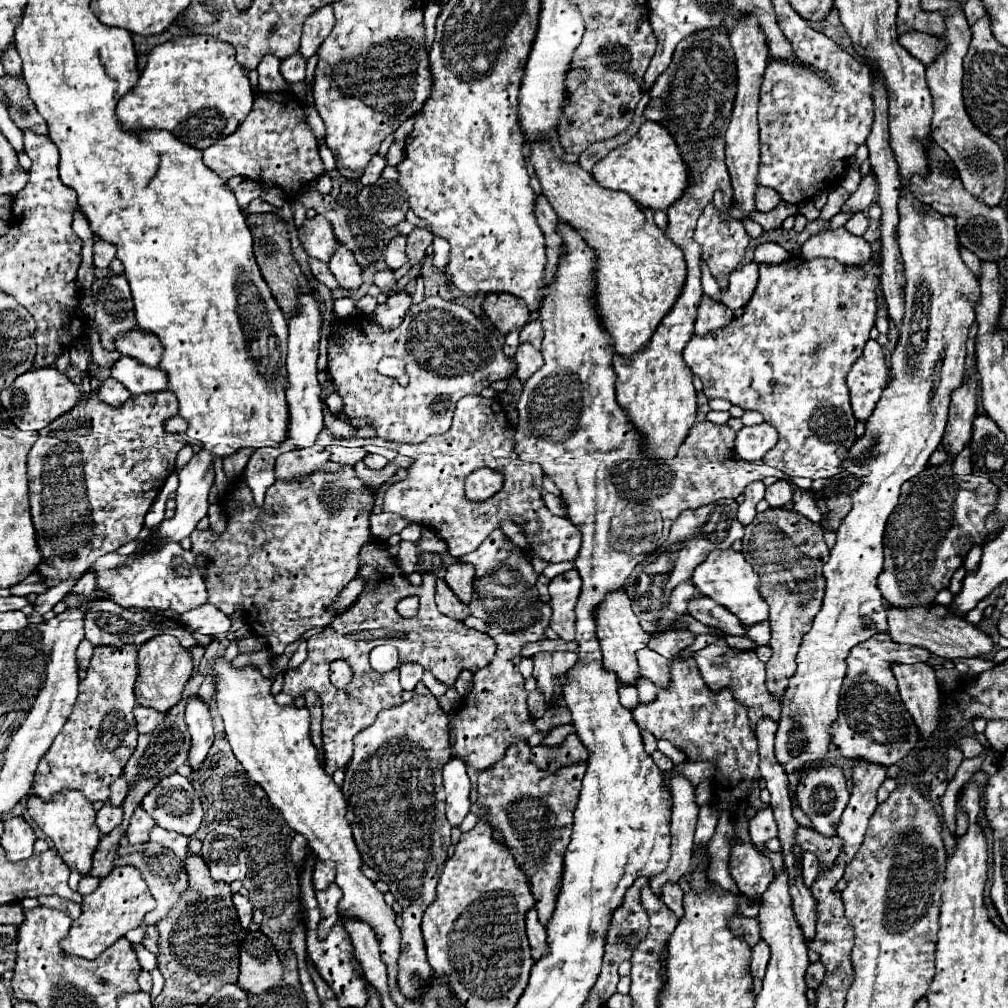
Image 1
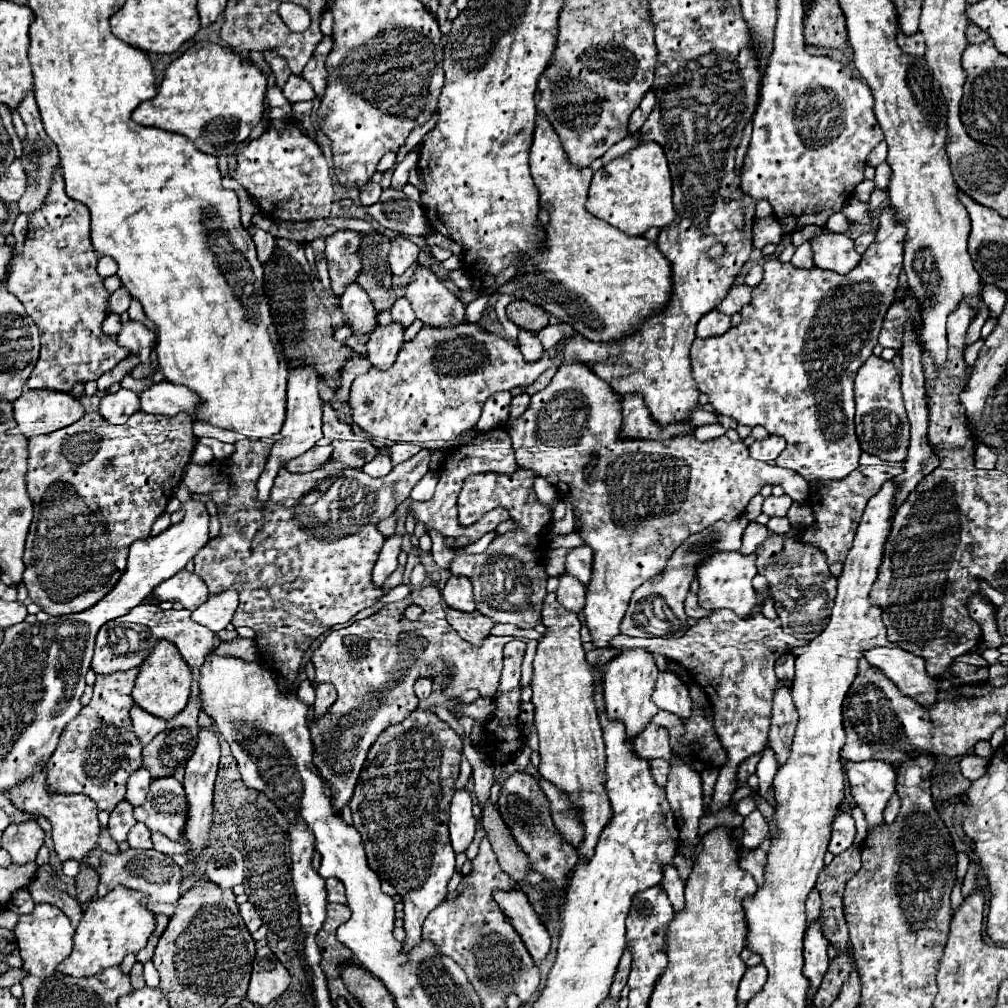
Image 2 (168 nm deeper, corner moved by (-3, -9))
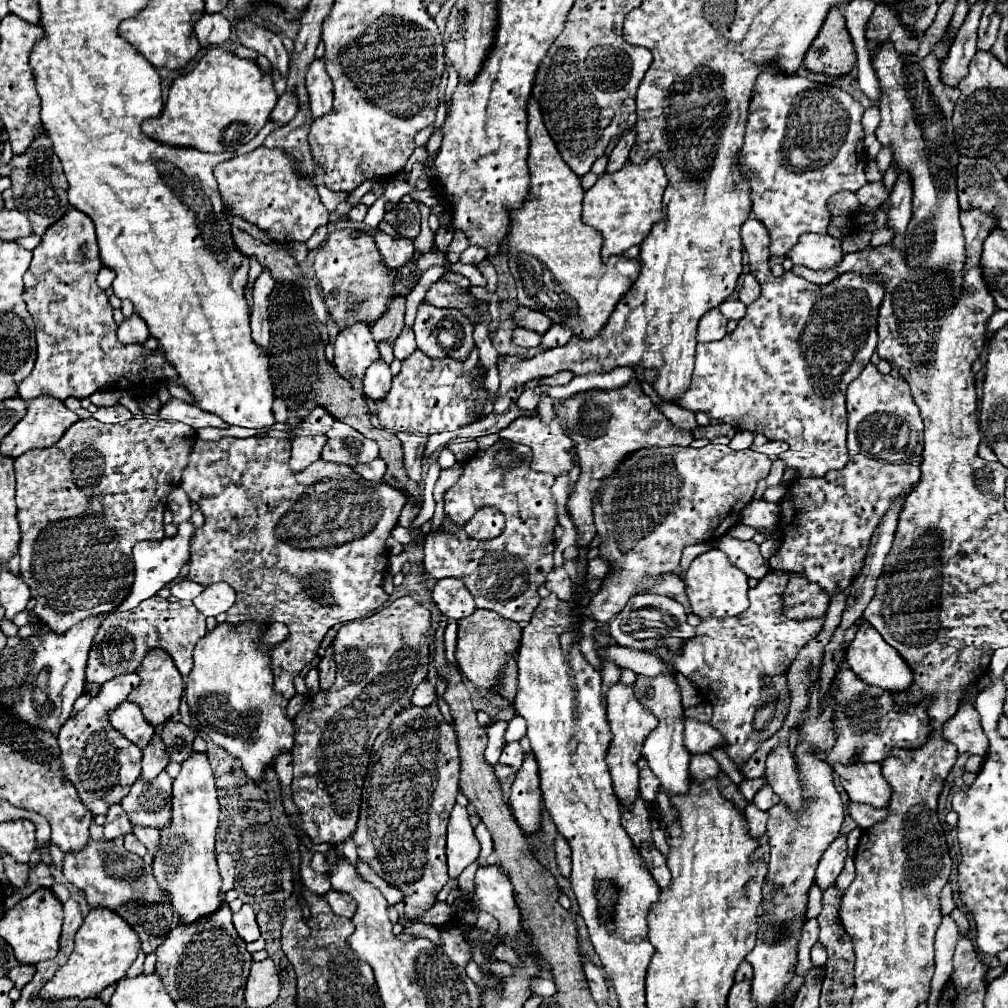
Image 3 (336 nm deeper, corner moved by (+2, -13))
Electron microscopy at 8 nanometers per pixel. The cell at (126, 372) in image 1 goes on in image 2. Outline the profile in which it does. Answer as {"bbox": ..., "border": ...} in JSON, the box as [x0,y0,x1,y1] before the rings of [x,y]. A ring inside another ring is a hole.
{"bbox":[140,381,200,419],"border":[[[164,381],[144,391],[140,395],[140,405],[144,413],[168,415],[168,417],[178,413],[188,413],[192,419],[196,419],[196,407],[200,405],[200,397],[194,391],[188,391],[188,387]]]}

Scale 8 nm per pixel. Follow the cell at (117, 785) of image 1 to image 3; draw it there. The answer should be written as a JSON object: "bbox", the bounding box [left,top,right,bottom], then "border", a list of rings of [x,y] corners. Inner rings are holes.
{"bbox":[141,735,167,781],"border":[[[155,735],[151,739],[151,743],[143,749],[143,771],[141,771],[141,779],[143,781],[151,781],[165,767],[167,767],[167,751],[163,749],[159,735]]]}

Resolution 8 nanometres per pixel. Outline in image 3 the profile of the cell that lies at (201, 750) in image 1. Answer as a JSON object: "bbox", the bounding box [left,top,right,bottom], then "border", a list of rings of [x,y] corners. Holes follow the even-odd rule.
{"bbox":[153,753,221,923],"border":[[[193,753],[173,781],[173,817],[171,825],[161,829],[161,849],[153,861],[155,879],[163,891],[171,893],[171,909],[179,913],[183,923],[193,923],[219,909],[221,877],[215,863],[217,821],[219,803],[213,769],[205,753]]]}

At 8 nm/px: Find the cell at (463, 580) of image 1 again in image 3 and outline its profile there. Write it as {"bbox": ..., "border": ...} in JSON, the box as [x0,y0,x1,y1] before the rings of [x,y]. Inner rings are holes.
{"bbox":[433,579,475,619],"border":[[[441,579],[433,587],[433,601],[447,619],[463,619],[475,611],[475,601],[471,593],[463,587],[459,579]]]}

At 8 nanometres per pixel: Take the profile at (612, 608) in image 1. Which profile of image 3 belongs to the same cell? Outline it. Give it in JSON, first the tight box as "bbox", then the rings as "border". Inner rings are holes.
{"bbox":[607,683,657,807],"border":[[[615,683],[607,691],[607,719],[611,723],[611,733],[613,733],[613,739],[607,749],[607,765],[613,777],[615,795],[621,799],[621,803],[625,803],[625,807],[629,807],[635,801],[635,795],[639,793],[637,761],[641,757],[641,747],[649,731],[657,725],[657,719],[651,715],[651,711],[647,711],[639,703],[639,699],[635,699],[633,685],[623,685],[623,683]]]}

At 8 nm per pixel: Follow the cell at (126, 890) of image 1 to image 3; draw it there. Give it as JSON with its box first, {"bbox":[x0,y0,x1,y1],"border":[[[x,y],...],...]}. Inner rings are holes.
{"bbox":[39,907,139,999],"border":[[[107,907],[91,909],[85,917],[83,925],[75,933],[75,951],[71,953],[69,961],[59,967],[59,971],[53,975],[53,979],[39,991],[43,999],[65,999],[65,997],[95,997],[99,995],[107,985],[119,981],[125,977],[127,967],[135,961],[139,947],[139,937],[115,911]]]}

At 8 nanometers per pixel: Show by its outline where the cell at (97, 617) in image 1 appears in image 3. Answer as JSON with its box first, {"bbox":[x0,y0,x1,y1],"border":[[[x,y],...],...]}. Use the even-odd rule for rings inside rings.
{"bbox":[87,595,207,685],"border":[[[155,595],[155,597],[139,603],[135,607],[135,611],[115,613],[115,615],[107,617],[107,621],[101,623],[101,627],[93,639],[93,647],[89,651],[87,683],[103,685],[105,681],[109,681],[121,673],[135,671],[139,667],[139,663],[143,661],[143,657],[155,647],[167,651],[173,657],[179,673],[183,677],[187,677],[193,667],[193,647],[205,633],[207,633],[205,617],[195,609],[195,605],[191,601],[169,603],[167,599],[161,599]]]}

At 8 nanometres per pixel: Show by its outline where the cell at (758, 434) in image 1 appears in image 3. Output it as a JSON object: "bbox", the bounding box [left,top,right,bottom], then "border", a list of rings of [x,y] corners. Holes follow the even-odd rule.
{"bbox":[753,441,787,457],"border":[[[767,441],[767,443],[761,445],[761,447],[753,447],[753,451],[763,453],[763,455],[767,455],[767,457],[775,457],[775,455],[787,451],[787,443],[783,443],[783,441]]]}

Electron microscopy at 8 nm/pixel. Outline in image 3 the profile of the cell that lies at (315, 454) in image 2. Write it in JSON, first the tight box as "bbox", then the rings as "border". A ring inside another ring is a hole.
{"bbox":[289,435,327,471],"border":[[[301,435],[301,437],[295,437],[291,459],[289,459],[291,471],[303,471],[313,461],[321,459],[323,443],[327,443],[325,435],[317,435],[317,437],[303,437]]]}

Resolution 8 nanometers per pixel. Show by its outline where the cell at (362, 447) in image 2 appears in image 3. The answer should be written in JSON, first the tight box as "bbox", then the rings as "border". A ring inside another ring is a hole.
{"bbox":[321,421,377,467],"border":[[[337,421],[331,431],[327,431],[327,445],[323,447],[321,457],[333,463],[343,463],[355,467],[359,463],[371,463],[377,459],[377,443],[363,437],[353,427]]]}

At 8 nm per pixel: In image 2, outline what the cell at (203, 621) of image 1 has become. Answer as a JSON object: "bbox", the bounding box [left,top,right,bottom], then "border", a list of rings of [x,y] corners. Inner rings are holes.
{"bbox":[192,589,238,631],"border":[[[234,589],[210,595],[204,605],[192,611],[192,619],[196,623],[206,625],[210,631],[222,631],[230,621],[238,607],[238,593]]]}

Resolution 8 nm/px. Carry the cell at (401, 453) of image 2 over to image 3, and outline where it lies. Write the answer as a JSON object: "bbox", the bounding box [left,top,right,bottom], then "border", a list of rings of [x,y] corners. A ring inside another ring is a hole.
{"bbox":[397,433,427,481],"border":[[[399,433],[397,435],[403,445],[403,465],[407,475],[413,481],[421,479],[421,455],[427,443],[427,435],[413,435],[413,433]]]}

